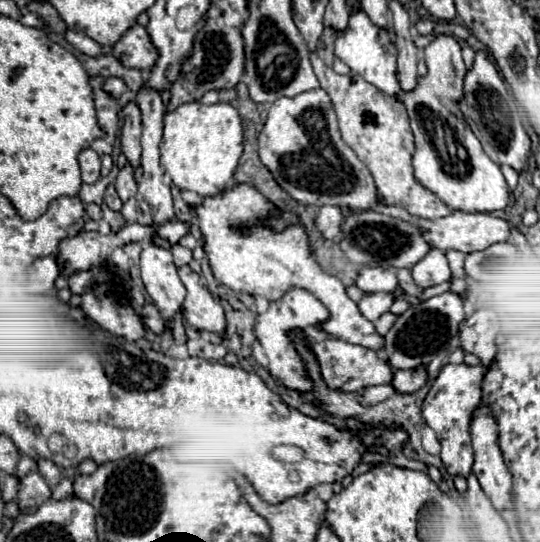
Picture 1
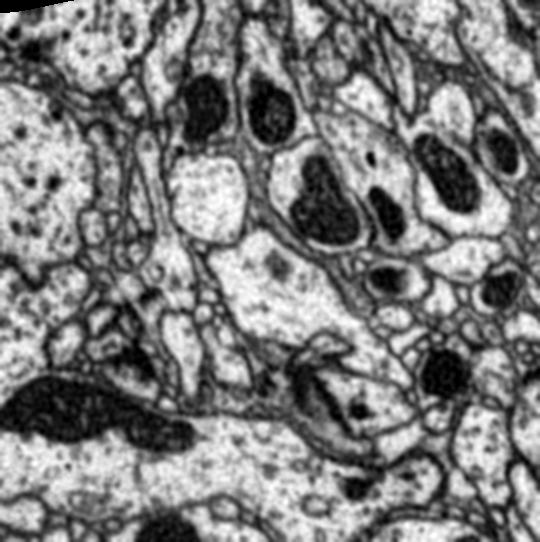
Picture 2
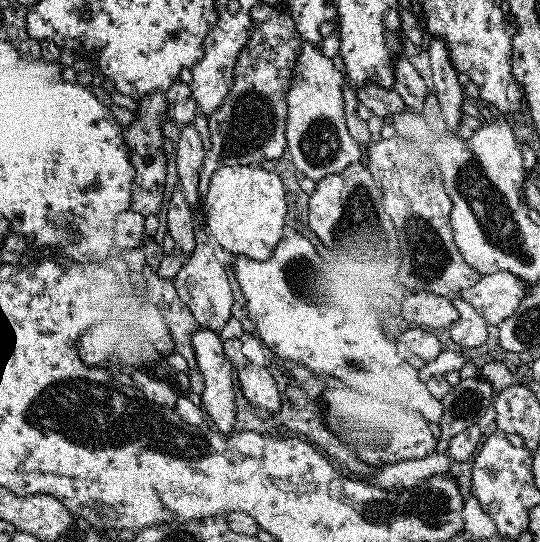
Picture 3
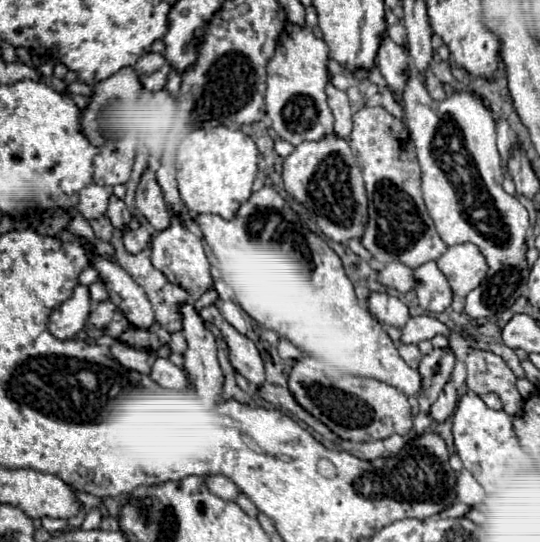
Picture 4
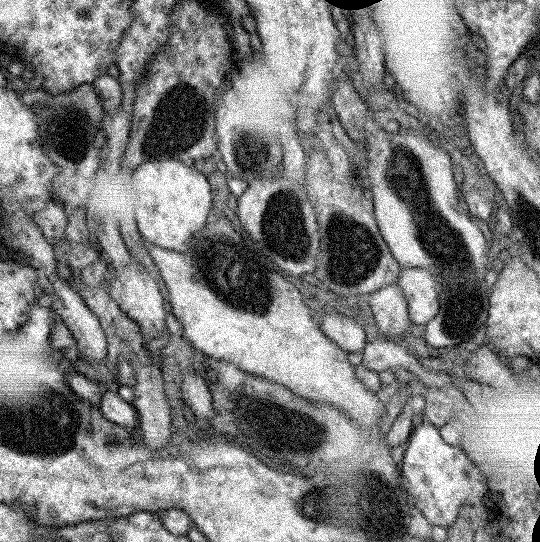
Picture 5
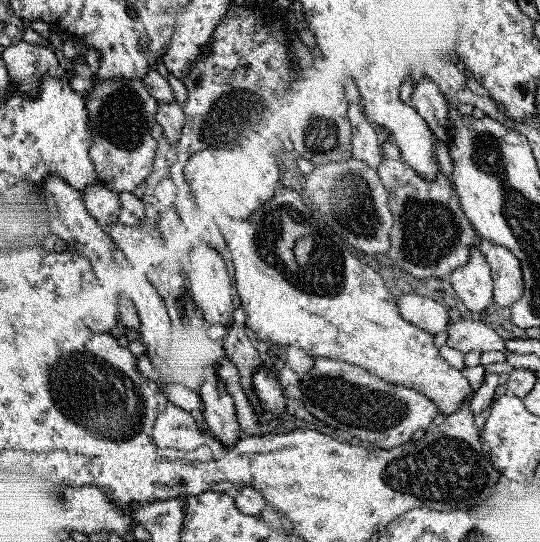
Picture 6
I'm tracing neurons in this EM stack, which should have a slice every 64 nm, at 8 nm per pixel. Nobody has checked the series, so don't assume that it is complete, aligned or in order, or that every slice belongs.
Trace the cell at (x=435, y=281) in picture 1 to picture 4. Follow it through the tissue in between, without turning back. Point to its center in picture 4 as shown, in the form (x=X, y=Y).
(x=435, y=294)

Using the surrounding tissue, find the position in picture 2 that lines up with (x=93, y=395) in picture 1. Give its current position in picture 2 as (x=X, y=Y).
(x=118, y=457)

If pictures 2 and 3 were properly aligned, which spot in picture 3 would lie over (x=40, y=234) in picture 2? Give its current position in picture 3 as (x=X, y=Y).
(x=77, y=235)

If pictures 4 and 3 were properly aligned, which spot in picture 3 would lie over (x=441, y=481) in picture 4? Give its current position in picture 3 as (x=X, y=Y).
(x=455, y=515)

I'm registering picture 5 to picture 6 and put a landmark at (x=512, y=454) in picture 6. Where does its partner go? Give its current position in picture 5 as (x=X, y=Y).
(x=434, y=492)

